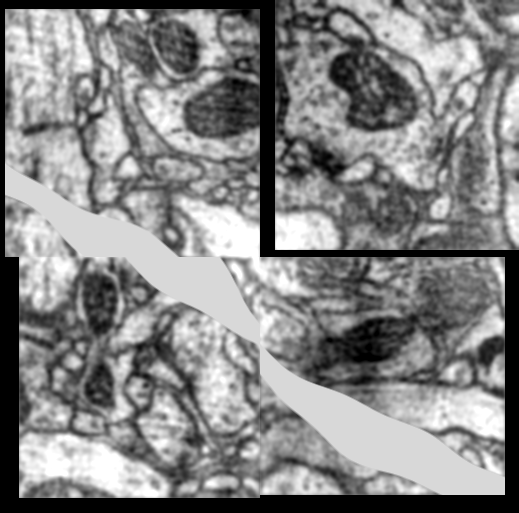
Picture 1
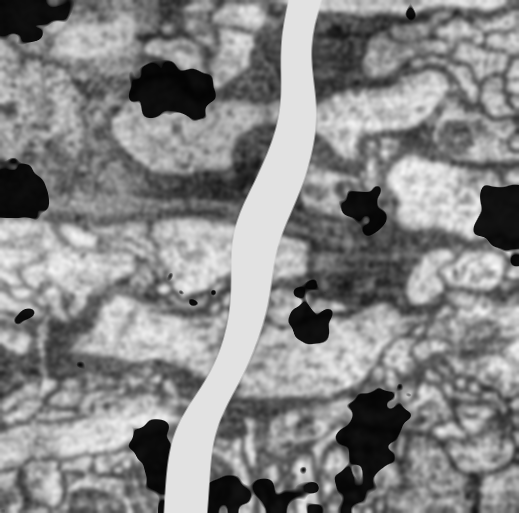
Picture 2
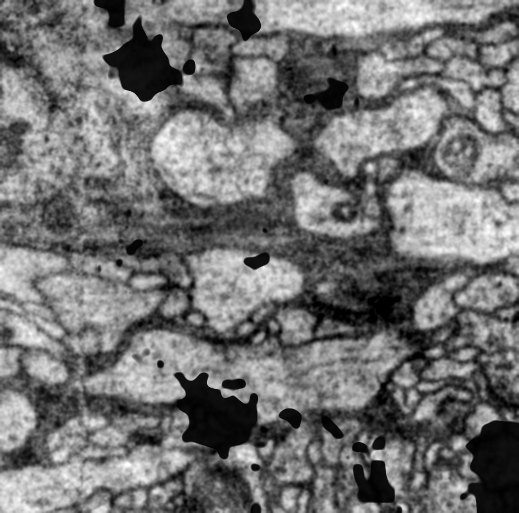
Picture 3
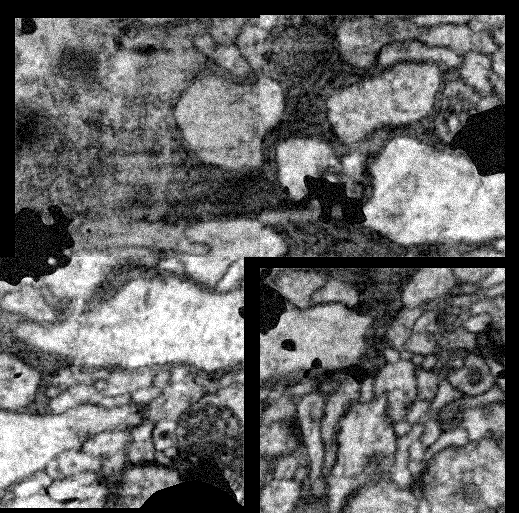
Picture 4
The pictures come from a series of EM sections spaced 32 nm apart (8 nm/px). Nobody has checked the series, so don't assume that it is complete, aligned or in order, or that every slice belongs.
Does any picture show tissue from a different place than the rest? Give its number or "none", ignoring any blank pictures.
1

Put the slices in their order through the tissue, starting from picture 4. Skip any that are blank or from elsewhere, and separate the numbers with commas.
4, 3, 2

